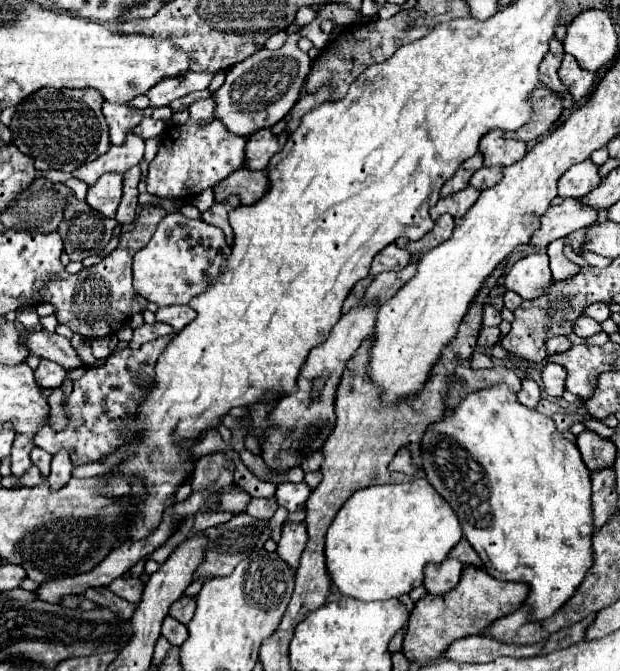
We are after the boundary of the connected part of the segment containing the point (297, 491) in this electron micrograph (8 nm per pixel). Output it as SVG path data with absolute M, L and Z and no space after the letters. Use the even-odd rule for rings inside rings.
M281 482L281 484L277 486L275 498L277 498L279 506L287 508L289 512L295 512L295 510L299 510L299 508L305 506L309 494L311 494L311 488L309 488L305 482L301 482L301 484Z

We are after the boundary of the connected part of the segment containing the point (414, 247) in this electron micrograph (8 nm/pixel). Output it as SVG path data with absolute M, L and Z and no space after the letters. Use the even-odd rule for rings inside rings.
M443 214L443 216L439 216L439 218L435 220L433 230L427 232L419 242L407 242L405 238L399 238L395 244L397 244L399 248L409 250L411 254L425 254L427 250L431 250L431 248L439 246L441 242L449 240L453 228L455 228L455 220L453 220L449 214Z

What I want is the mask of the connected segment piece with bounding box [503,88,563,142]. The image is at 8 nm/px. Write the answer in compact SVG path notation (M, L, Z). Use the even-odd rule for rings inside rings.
M535 88L535 92L531 92L531 106L533 106L531 120L515 132L503 132L503 136L533 142L551 130L551 126L555 124L563 110L561 100L549 88Z

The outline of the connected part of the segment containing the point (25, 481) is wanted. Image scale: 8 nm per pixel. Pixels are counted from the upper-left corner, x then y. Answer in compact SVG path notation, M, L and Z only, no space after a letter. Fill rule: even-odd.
M31 466L23 476L21 476L21 484L23 486L35 486L35 484L39 484L39 482L43 482L45 478L41 476L41 472L39 472L39 468L35 468L35 466Z

